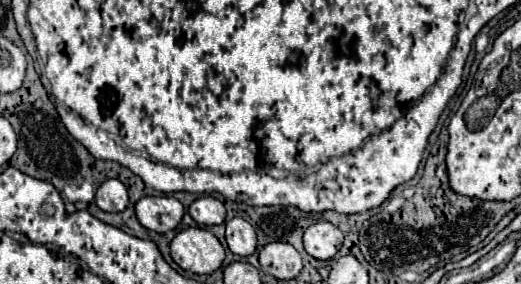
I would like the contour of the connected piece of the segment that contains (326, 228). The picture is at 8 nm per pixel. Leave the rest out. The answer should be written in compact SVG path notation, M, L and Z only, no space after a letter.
M328 221L314 223L304 233L306 253L312 255L314 259L320 259L320 261L332 259L338 253L338 249L342 247L342 241L344 241L342 231Z

